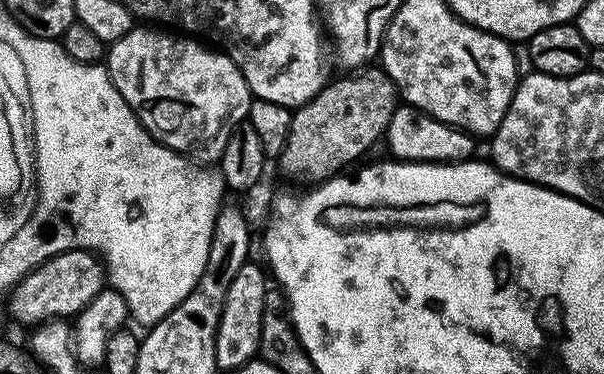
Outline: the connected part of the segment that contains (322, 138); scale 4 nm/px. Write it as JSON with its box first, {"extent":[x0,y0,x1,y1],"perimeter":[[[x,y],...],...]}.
{"extent":[278,69,398,185],"perimeter":[[[372,69],[348,73],[345,79],[336,79],[333,83],[331,80],[309,103],[295,108],[288,140],[278,157],[281,169],[290,178],[319,185],[351,168],[351,163],[363,157],[374,141],[385,138],[398,106],[398,92],[383,69],[368,70]]]}

